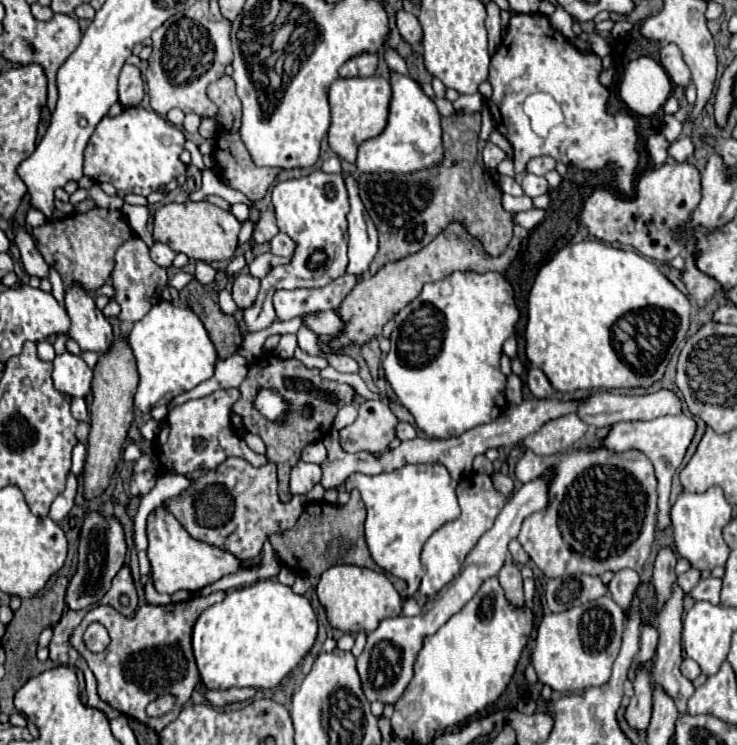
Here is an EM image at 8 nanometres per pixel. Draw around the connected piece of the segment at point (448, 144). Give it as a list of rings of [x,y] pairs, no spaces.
[[[460,112],[458,116],[442,118],[442,130],[444,130],[446,156],[438,168],[420,170],[414,174],[396,174],[396,176],[390,172],[386,172],[386,174],[358,174],[356,176],[360,198],[364,202],[364,208],[370,216],[370,220],[374,222],[374,226],[378,230],[378,238],[380,238],[380,248],[378,248],[374,262],[370,264],[370,274],[376,274],[388,262],[402,260],[408,254],[422,250],[452,222],[460,222],[462,226],[466,226],[468,234],[472,238],[478,238],[490,256],[500,256],[506,250],[506,246],[512,238],[512,214],[502,208],[502,204],[500,204],[502,192],[496,186],[496,182],[492,180],[492,176],[486,174],[486,170],[476,162],[480,114]]]

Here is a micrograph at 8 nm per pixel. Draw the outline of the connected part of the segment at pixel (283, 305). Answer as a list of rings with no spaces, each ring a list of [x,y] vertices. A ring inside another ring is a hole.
[[[344,274],[324,288],[276,290],[274,292],[276,316],[278,320],[292,320],[296,316],[306,316],[308,312],[336,310],[356,282],[358,282],[358,276]]]

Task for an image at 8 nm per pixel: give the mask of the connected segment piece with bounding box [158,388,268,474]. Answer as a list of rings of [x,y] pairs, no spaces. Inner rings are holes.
[[[228,388],[228,390],[216,390],[210,396],[190,400],[186,404],[176,406],[162,422],[160,434],[158,434],[158,444],[160,444],[160,464],[168,472],[176,474],[190,474],[194,470],[210,470],[220,466],[230,456],[244,458],[252,466],[264,466],[268,460],[266,456],[260,456],[252,452],[244,440],[240,440],[232,426],[230,426],[230,414],[232,414],[232,404],[240,398],[238,388]]]

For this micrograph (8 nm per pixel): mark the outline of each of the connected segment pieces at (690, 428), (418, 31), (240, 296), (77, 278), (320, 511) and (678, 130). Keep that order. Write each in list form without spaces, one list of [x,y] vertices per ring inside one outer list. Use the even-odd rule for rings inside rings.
[[[686,414],[676,416],[660,416],[656,420],[648,422],[620,422],[612,424],[610,432],[602,438],[602,446],[612,452],[628,452],[628,450],[640,450],[648,456],[648,460],[654,464],[656,480],[658,480],[658,528],[666,530],[670,526],[670,482],[678,466],[682,464],[682,458],[686,454],[686,448],[696,432],[696,422]]]
[[[400,10],[396,14],[396,26],[398,26],[400,36],[404,38],[404,42],[408,42],[410,46],[420,44],[420,40],[422,40],[422,28],[420,28],[420,22],[418,22],[418,18],[414,14]]]
[[[248,272],[238,274],[234,278],[234,284],[232,284],[232,296],[234,296],[236,306],[238,308],[252,306],[252,302],[256,300],[258,288],[260,288],[260,280],[258,278],[252,278]]]
[[[92,208],[84,214],[70,214],[58,222],[46,222],[44,226],[32,230],[38,252],[44,256],[48,266],[58,270],[62,282],[68,288],[80,284],[86,292],[94,292],[110,278],[114,270],[116,250],[134,236],[132,228],[118,210]]]
[[[352,490],[350,502],[344,506],[324,504],[324,502],[306,504],[298,522],[286,532],[272,534],[270,542],[272,542],[276,558],[282,564],[298,572],[304,572],[306,576],[312,576],[312,578],[320,578],[324,570],[328,570],[330,566],[338,566],[338,564],[354,564],[354,566],[370,568],[376,572],[384,572],[372,560],[368,552],[368,546],[364,540],[364,520],[366,520],[364,502],[360,498],[360,492]]]
[[[666,114],[664,116],[664,128],[662,128],[662,134],[666,136],[668,142],[674,142],[680,134],[682,134],[682,122],[672,116],[672,114]]]

